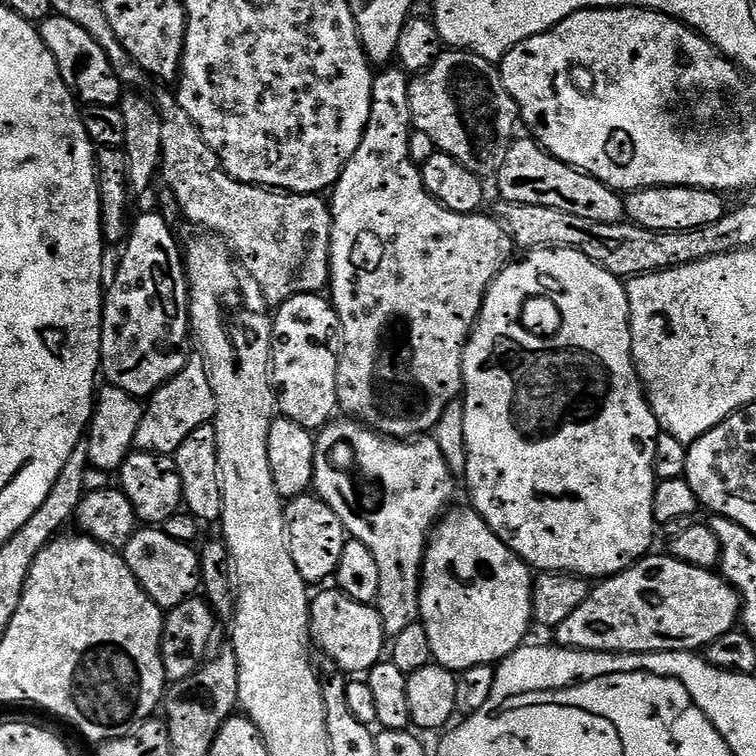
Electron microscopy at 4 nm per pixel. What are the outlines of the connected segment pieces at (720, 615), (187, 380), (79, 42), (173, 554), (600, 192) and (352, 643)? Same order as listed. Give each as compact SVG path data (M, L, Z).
M649 554L625 572L601 579L600 585L589 591L586 602L555 628L555 643L583 652L696 652L737 627L742 616L740 595L719 571L690 566L671 554L656 555Z
M189 359L184 369L152 393L144 408L144 417L136 431L135 447L141 452L157 452L159 456L172 456L198 430L209 423L216 414L216 399L212 389L212 378L203 359Z
M53 14L45 18L39 25L39 30L42 42L50 50L50 54L54 54L54 62L58 62L58 70L77 101L85 105L119 105L122 99L122 85L116 77L116 71L110 66L110 58L102 54L102 46L98 46L98 42L94 42L94 38L90 38L90 34L82 30L82 26L70 22L70 18Z
M141 527L122 549L122 555L134 578L138 578L144 593L162 610L193 599L201 587L200 558L197 549L191 543L176 541L159 527Z
M513 139L512 145L508 147L506 162L502 162L500 171L494 177L494 183L500 187L501 201L566 210L566 214L574 214L577 218L590 218L590 222L619 224L625 219L625 197L615 188L610 188L598 178L554 158L545 148L541 148L535 139L520 139Z
M328 587L320 590L325 592L320 592L317 596L315 593L310 600L308 623L311 643L315 647L317 644L341 668L337 668L341 673L367 674L375 664L380 663L386 652L382 618L373 605L354 602L354 598L350 598L345 592Z

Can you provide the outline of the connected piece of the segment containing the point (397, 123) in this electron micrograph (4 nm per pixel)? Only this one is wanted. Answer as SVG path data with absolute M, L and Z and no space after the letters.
M399 66L385 67L373 75L372 105L370 106L370 118L364 131L364 137L354 154L354 158L350 158L350 162L346 162L342 174L337 178L330 192L332 210L330 299L332 308L336 311L336 317L340 319L338 332L342 337L339 355L340 365L338 366L339 411L348 415L345 417L355 418L357 421L363 422L382 436L405 442L431 433L435 429L436 423L440 421L440 415L446 410L446 406L450 406L450 402L461 395L464 387L464 346L468 343L468 338L472 335L477 320L480 319L480 307L484 301L484 293L488 291L488 287L492 285L496 275L510 263L514 256L512 235L495 215L463 216L439 204L426 190L426 186L422 182L420 168L412 161L410 154L408 138L414 129L412 111L410 110L410 94L408 93L409 83L409 73Z

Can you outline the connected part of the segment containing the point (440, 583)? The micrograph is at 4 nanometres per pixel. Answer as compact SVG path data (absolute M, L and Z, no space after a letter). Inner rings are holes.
M471 506L455 508L445 511L441 515L428 537L428 548L424 552L424 566L420 578L420 620L426 626L426 634L430 634L430 650L432 651L433 661L444 668L449 668L451 672L459 674L479 664L499 665L501 660L507 658L508 655L515 652L517 648L521 647L529 639L529 637L527 638L528 627L533 627L534 624L532 618L532 582L534 572L533 569L525 564L523 558L518 554L514 554L514 550L510 550L510 546L506 546L501 542L496 536L496 532L479 516L475 508Z

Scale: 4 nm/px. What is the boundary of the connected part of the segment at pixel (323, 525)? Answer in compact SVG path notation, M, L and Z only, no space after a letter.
M305 494L285 503L284 525L288 531L290 558L294 558L298 574L302 574L302 578L310 586L320 586L331 581L338 570L338 561L342 558L344 544L350 539L342 518L338 518L338 514L334 514L330 505L319 496Z

